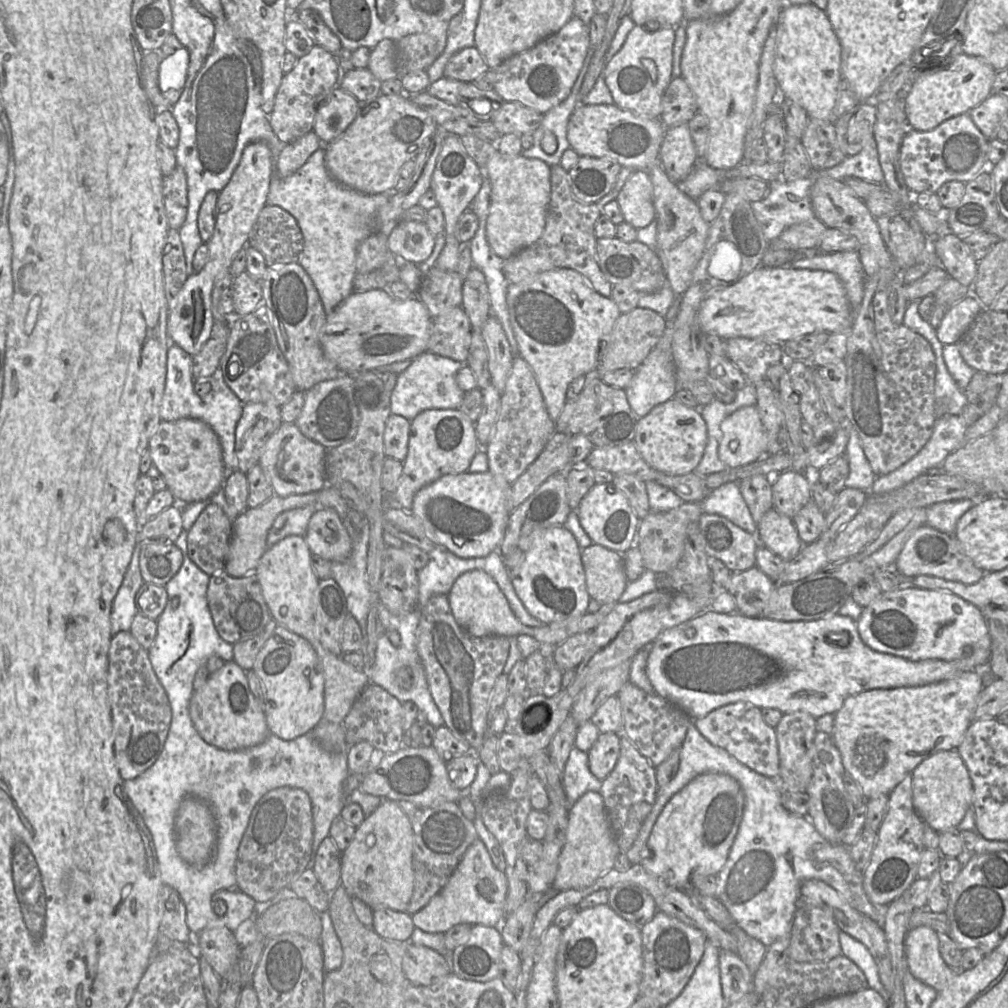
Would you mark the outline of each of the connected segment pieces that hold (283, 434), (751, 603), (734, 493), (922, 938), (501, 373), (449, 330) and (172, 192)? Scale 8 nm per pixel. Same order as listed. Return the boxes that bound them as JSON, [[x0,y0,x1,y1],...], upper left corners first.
[[258,422,326,497],[722,566,776,617],[700,481,757,534],[905,926,957,992],[481,314,514,394],[425,306,472,364],[163,164,188,230]]

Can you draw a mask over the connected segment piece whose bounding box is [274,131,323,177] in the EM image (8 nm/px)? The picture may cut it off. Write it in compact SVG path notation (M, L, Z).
M314 131L285 144L275 161L275 172L287 177L296 172L323 143Z

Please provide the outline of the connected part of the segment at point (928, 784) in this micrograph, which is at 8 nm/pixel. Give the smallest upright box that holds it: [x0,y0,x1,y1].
[911,750,973,832]

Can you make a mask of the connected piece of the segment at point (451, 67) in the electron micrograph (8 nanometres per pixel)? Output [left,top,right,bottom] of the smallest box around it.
[444,47,489,83]

